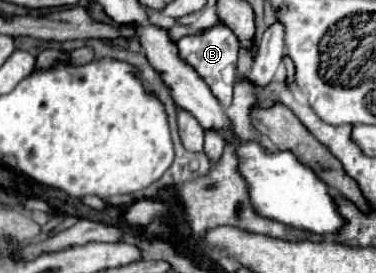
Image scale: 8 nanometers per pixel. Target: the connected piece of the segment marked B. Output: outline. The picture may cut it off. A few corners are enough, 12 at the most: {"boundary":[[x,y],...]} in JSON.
{"boundary":[[218,22],[178,50],[224,108],[236,82],[238,38]]}

